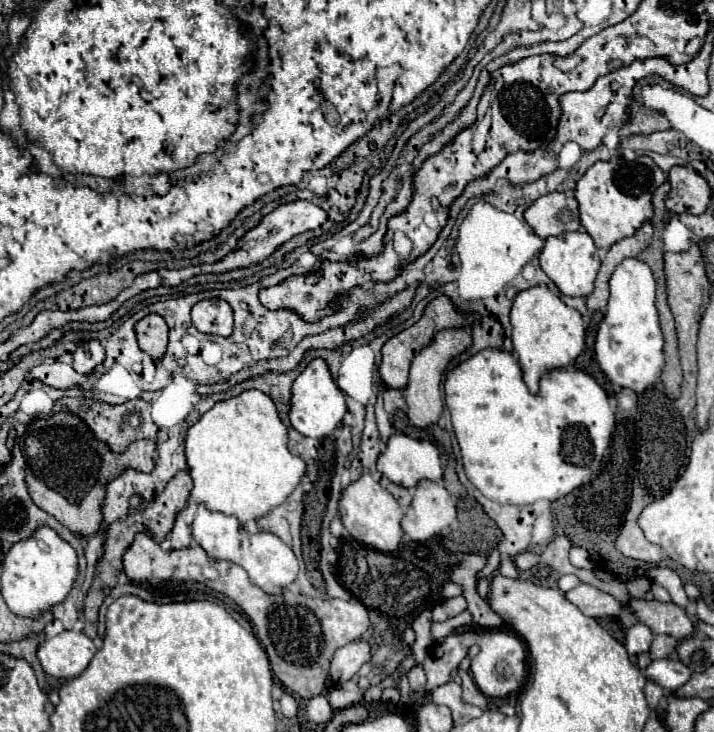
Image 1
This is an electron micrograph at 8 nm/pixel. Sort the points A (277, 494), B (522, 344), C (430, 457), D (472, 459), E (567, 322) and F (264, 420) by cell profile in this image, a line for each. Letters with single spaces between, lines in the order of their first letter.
A F
B E
C
D

